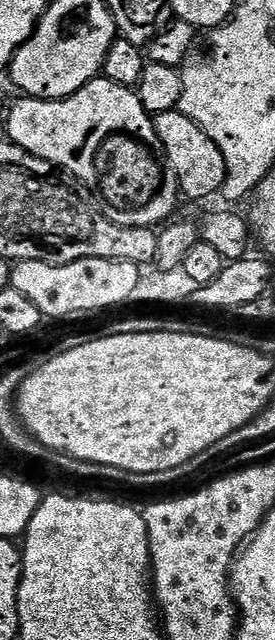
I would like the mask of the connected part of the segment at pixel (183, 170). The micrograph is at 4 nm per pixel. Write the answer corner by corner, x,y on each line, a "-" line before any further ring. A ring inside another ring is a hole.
177,109
166,113
159,113
153,117
152,132
157,133
161,145
165,148
164,160
169,160
168,168
173,168
172,176
175,184
182,194
185,193
193,201
205,201
208,197
217,197
221,188
225,186
227,175
227,163
223,159
223,151
219,151
217,144
187,115
183,115

